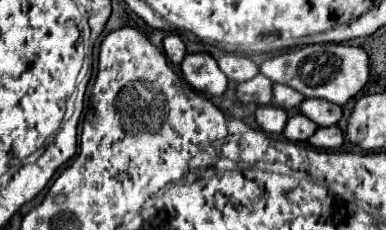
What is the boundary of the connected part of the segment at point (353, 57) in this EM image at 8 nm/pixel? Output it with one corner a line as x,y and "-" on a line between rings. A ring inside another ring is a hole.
324,43
324,45
304,45
288,53
276,55
260,65
260,73
272,79
274,83
290,85
306,97
328,99
338,105
346,105
370,77
368,53
362,47
342,45
342,43

